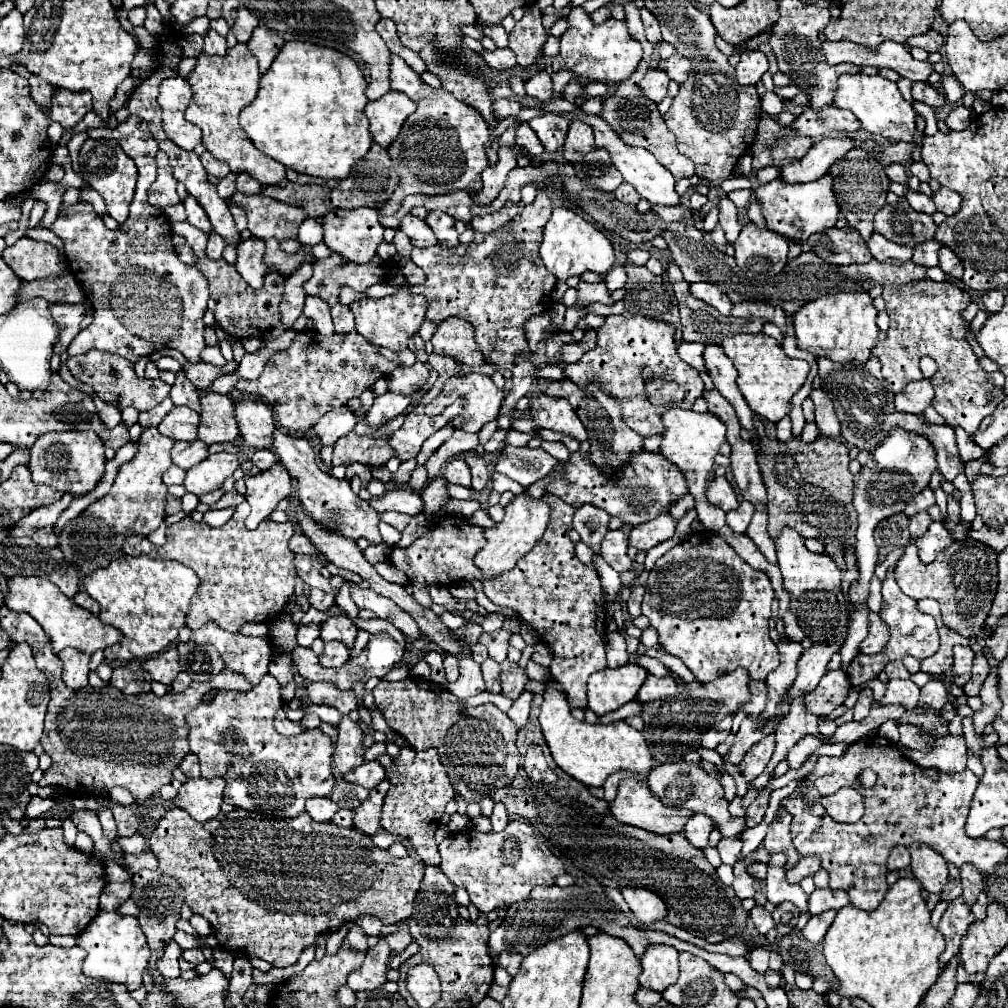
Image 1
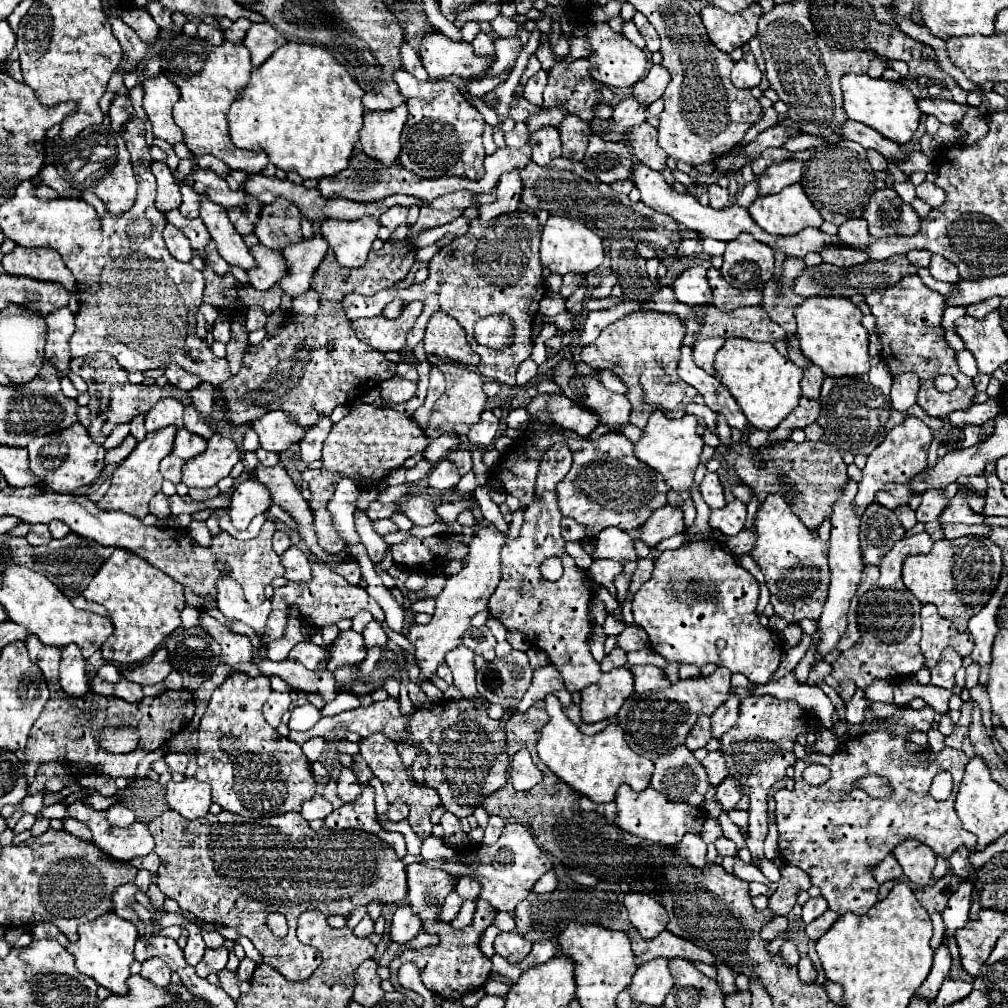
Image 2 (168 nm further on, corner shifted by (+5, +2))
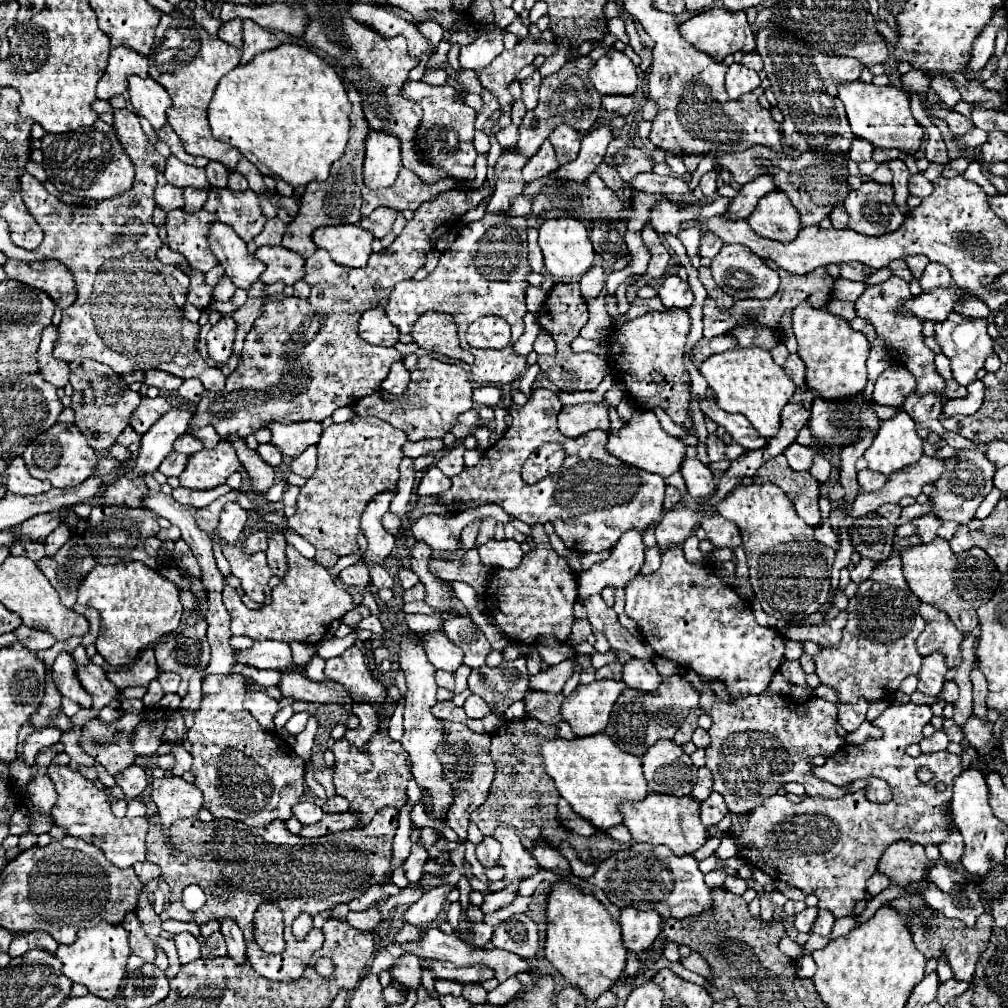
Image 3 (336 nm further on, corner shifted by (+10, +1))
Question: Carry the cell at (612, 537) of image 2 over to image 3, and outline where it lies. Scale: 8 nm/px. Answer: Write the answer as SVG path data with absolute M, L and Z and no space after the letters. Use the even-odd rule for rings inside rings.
M636 530L626 532L612 548L608 560L594 564L586 572L580 572L578 596L586 598L592 594L600 594L602 588L606 586L624 588L640 572L642 564L644 564L642 534Z

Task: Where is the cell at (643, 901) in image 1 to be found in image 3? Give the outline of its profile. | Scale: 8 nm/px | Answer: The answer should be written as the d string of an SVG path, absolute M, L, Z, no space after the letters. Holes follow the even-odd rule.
M624 908L620 914L624 948L628 948L634 954L648 950L662 932L660 924L662 924L662 918L652 910L640 912L636 908Z

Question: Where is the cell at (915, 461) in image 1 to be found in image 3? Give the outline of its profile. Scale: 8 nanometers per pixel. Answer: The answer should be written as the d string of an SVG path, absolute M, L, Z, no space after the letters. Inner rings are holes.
M900 410L894 418L882 420L872 446L864 454L868 468L890 476L894 470L920 460L924 440L918 438L914 426L914 420L904 410Z

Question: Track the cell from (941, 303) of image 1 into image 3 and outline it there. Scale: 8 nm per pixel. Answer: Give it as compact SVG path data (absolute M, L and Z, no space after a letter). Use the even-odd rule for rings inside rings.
M890 276L886 282L876 284L876 286L866 286L862 296L854 302L856 316L866 318L874 328L876 334L886 342L886 348L892 356L892 360L900 366L906 366L914 378L916 378L916 392L926 394L926 392L944 392L944 378L936 372L934 368L934 352L924 346L924 336L922 336L922 322L916 320L912 314L898 314L896 306L904 304L910 300L910 288L904 280Z

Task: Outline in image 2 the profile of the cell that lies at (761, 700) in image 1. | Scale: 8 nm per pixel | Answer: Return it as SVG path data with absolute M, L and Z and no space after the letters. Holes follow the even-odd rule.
M731 693L731 697L713 713L713 717L711 717L713 737L721 737L721 735L725 735L727 729L735 727L737 715L739 715L739 703L741 703L741 695Z

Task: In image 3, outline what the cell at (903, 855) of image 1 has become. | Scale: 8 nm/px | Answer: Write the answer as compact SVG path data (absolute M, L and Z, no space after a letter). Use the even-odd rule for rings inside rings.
M876 872L872 878L868 878L868 882L866 882L866 892L868 892L870 896L876 896L876 894L880 894L884 888L888 888L888 886L890 886L890 880L884 878L884 874Z

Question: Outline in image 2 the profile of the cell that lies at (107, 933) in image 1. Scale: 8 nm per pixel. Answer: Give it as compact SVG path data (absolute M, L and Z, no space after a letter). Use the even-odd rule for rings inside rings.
M105 913L95 921L89 921L79 927L79 939L67 947L69 953L75 955L77 969L95 979L99 985L107 987L115 995L125 995L127 979L131 975L129 965L133 963L133 945L137 941L137 927L127 919L121 919L115 913Z

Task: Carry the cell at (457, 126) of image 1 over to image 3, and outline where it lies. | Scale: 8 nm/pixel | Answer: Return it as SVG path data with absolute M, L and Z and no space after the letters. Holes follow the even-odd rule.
M406 82L402 88L402 96L420 104L420 108L424 110L424 118L418 128L416 146L420 154L426 158L426 162L432 164L434 168L440 168L452 174L454 178L474 180L476 176L474 162L478 156L472 144L474 132L476 132L474 130L476 112L464 104L460 92L452 86L430 86L426 82Z

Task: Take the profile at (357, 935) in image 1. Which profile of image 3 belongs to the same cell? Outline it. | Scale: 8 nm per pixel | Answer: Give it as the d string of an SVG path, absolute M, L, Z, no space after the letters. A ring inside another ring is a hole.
M372 906L364 910L364 912L350 911L346 917L346 921L352 924L354 928L358 928L358 930L370 932L372 928L376 928L381 922L380 910L376 906Z

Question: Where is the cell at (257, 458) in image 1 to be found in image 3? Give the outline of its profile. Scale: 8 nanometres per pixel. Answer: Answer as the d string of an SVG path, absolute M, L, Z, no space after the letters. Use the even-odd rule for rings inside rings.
M260 444L256 450L270 466L278 466L282 462L282 452L274 444Z

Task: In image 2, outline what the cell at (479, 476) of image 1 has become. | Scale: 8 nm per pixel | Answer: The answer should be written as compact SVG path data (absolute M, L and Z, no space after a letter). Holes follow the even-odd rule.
M457 449L457 451L451 451L447 455L447 459L457 467L459 475L467 475L473 467L473 461L471 461L471 451L469 449Z

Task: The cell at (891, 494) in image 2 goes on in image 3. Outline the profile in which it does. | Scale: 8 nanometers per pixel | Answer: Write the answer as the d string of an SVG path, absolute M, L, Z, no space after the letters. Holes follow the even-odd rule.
M860 470L858 472L858 484L866 490L866 492L874 492L880 490L886 482L886 476L880 476L880 472L872 472L872 470Z

